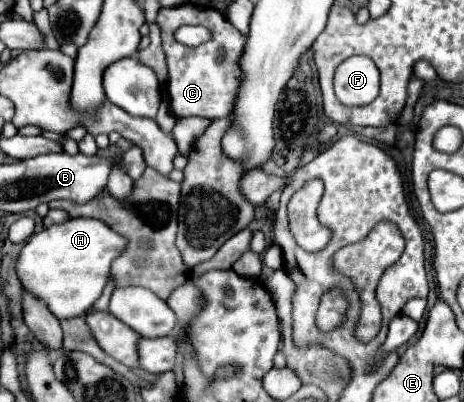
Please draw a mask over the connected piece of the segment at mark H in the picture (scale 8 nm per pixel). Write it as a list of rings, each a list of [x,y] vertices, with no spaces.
[[[69,218],[63,224],[55,224],[35,236],[23,246],[17,276],[25,290],[39,294],[49,304],[49,310],[59,318],[83,316],[101,296],[111,262],[127,248],[127,238],[111,230],[107,224],[95,218]]]

